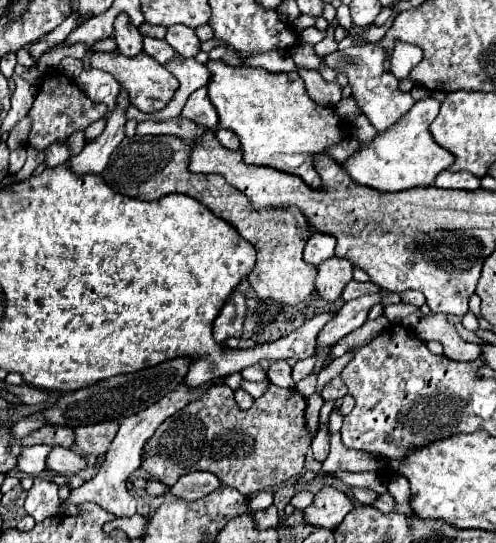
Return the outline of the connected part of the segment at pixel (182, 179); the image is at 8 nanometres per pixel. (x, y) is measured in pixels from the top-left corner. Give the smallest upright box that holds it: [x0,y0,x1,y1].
[102,135,316,305]

